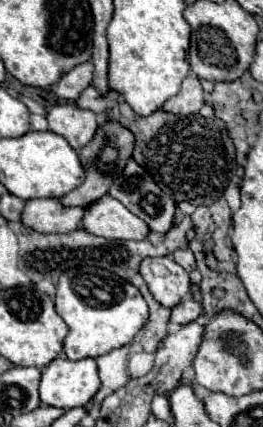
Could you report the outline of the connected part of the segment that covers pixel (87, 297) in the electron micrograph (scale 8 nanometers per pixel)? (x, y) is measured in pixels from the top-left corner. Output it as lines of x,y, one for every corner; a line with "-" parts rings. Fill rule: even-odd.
82,267
62,273
56,285
54,305
56,313
70,327
70,333
64,339
64,353
72,361
100,357
132,343
134,335
148,321
148,305
142,293
126,279
100,267

